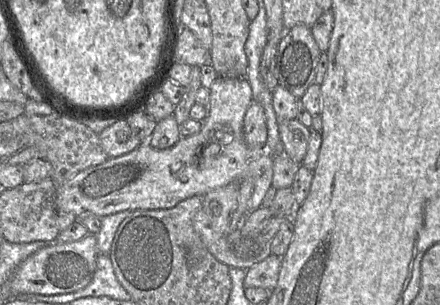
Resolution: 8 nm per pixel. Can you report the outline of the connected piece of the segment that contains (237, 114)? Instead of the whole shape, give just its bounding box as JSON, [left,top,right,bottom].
[55,76,273,219]

